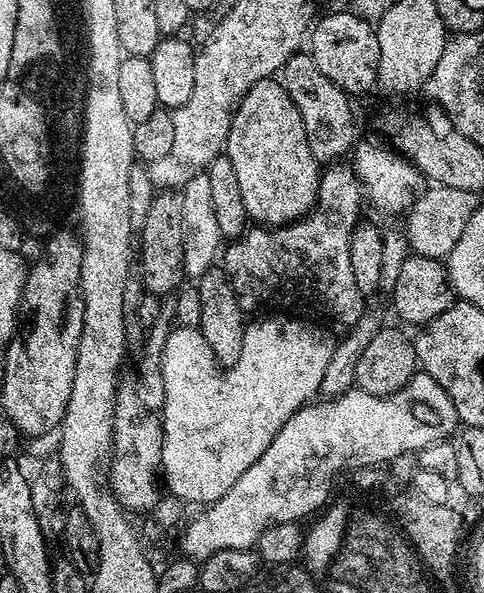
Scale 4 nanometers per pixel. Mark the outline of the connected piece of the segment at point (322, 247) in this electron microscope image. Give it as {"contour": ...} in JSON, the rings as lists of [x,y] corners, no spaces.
{"contour":[[[334,164],[321,171],[318,179],[318,201],[306,217],[279,228],[247,229],[241,238],[231,241],[225,247],[226,276],[236,292],[240,308],[247,315],[257,315],[259,312],[293,312],[298,316],[323,314],[324,317],[346,326],[345,328],[352,328],[362,318],[364,295],[360,288],[356,288],[356,280],[352,277],[352,232],[363,217],[364,191],[353,169],[349,165],[342,165],[346,164]]]}

